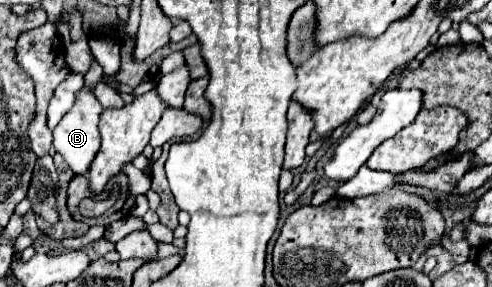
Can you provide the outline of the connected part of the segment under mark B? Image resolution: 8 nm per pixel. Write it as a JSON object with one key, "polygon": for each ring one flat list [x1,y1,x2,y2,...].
{"polygon":[[95,62,91,66,91,70,83,78,85,78,85,82,83,82,83,88,77,92,75,104,63,116,63,120,57,124,57,128,53,132,53,146,55,146,55,150,63,154,63,158,67,160,67,164,71,166,71,170,75,174,85,174,87,172,87,164,91,164,95,152,99,150,99,128,97,128,97,124,99,124,99,116,103,112,99,100,93,94,93,86,103,80,103,68]]}

